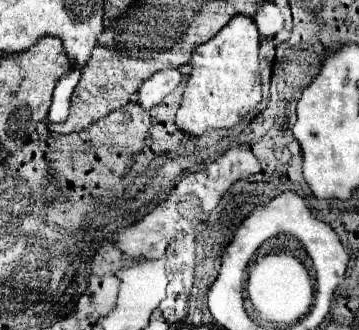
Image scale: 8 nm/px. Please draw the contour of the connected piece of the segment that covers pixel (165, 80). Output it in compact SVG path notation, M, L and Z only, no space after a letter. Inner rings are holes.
M162 70L162 72L156 72L138 90L138 96L140 96L140 102L138 104L144 110L150 110L150 108L158 106L180 84L180 78L182 76L180 76L178 70Z

